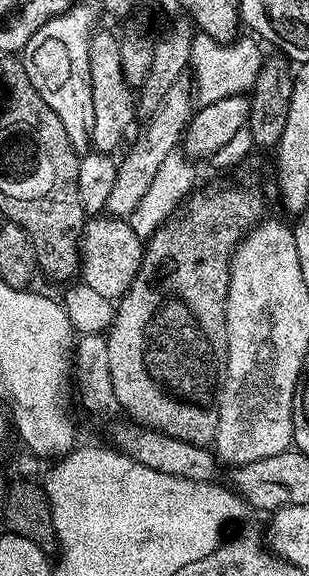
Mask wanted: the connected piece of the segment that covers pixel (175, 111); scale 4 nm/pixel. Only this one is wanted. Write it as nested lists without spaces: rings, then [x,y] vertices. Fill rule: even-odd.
[[[188,74],[179,76],[171,85],[170,91],[166,92],[162,104],[155,109],[155,113],[144,124],[145,129],[141,136],[128,144],[129,152],[125,160],[117,163],[117,176],[115,177],[115,189],[111,189],[109,198],[108,214],[113,217],[129,217],[129,214],[140,208],[144,194],[157,174],[157,170],[163,164],[167,155],[173,153],[179,146],[184,136],[185,128],[188,127],[195,109],[195,98],[192,78]]]

